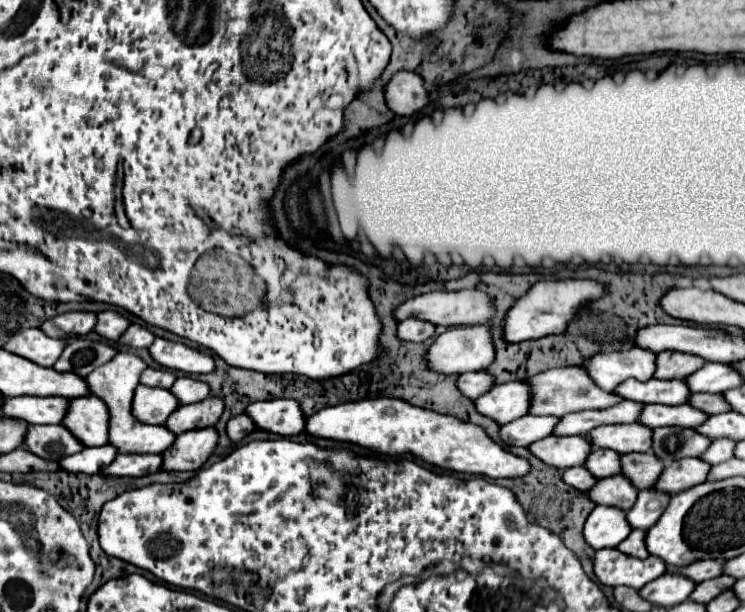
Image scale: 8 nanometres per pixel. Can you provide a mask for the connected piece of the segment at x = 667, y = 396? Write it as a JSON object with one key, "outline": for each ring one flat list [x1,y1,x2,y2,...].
{"outline":[[625,380,621,386,613,390,613,394,621,396,623,400,633,400,641,404,685,404,689,398,687,384,683,380]]}

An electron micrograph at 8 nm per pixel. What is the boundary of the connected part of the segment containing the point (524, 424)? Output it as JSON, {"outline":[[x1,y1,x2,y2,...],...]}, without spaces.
{"outline":[[521,416,519,420,513,420,509,424,503,424,499,430,499,436,505,444,511,446,529,446,531,442,545,438,555,428,557,418,543,418,543,416]]}

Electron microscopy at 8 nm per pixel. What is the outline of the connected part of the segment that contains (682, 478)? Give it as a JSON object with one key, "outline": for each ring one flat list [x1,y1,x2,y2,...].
{"outline":[[681,458,679,462,673,462,661,472,657,482,653,484,653,490,665,494,679,494,691,486,705,482,709,470,711,466,699,458]]}

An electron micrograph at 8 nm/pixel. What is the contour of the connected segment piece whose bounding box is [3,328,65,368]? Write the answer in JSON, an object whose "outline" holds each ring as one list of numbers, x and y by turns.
{"outline":[[31,328,31,330,23,330,19,334,15,334,5,346,7,352,17,354,21,358,27,358,39,366,51,368,55,364,55,360,59,358,59,354,65,348,63,340,53,340,47,338,39,328]]}

